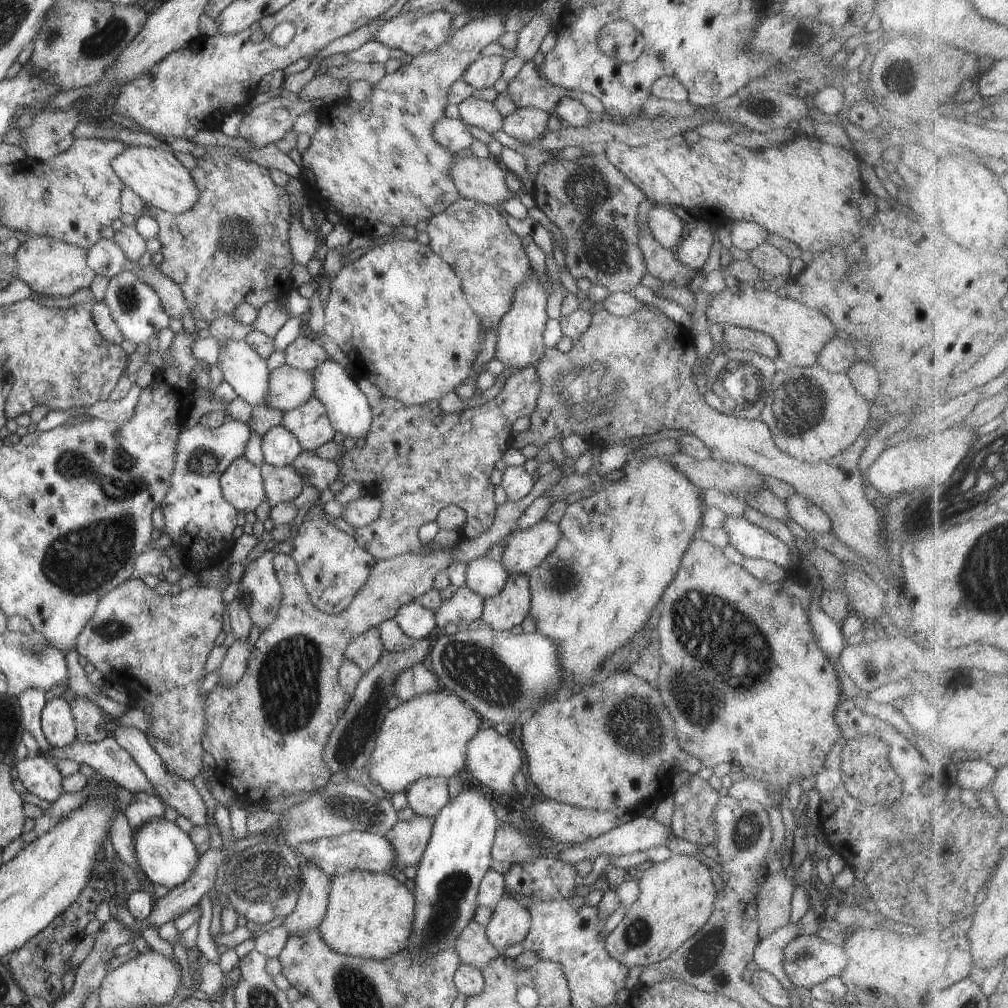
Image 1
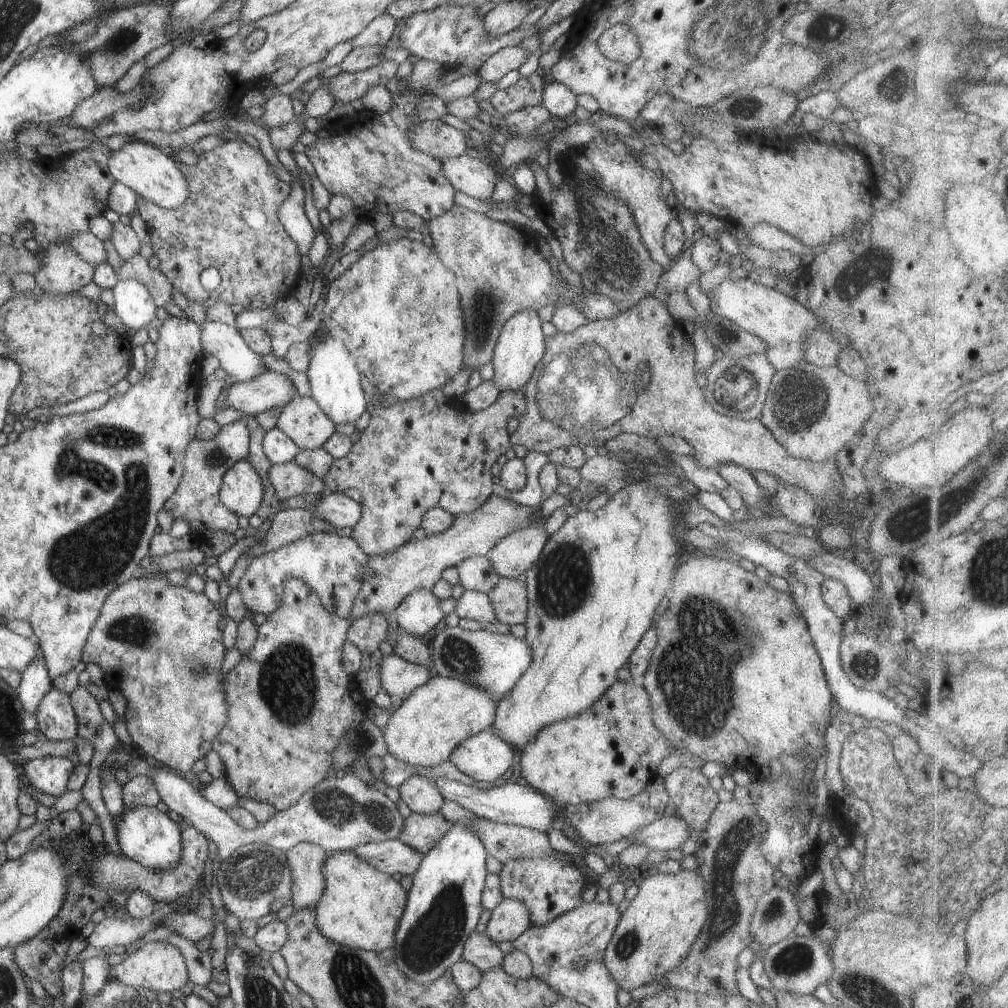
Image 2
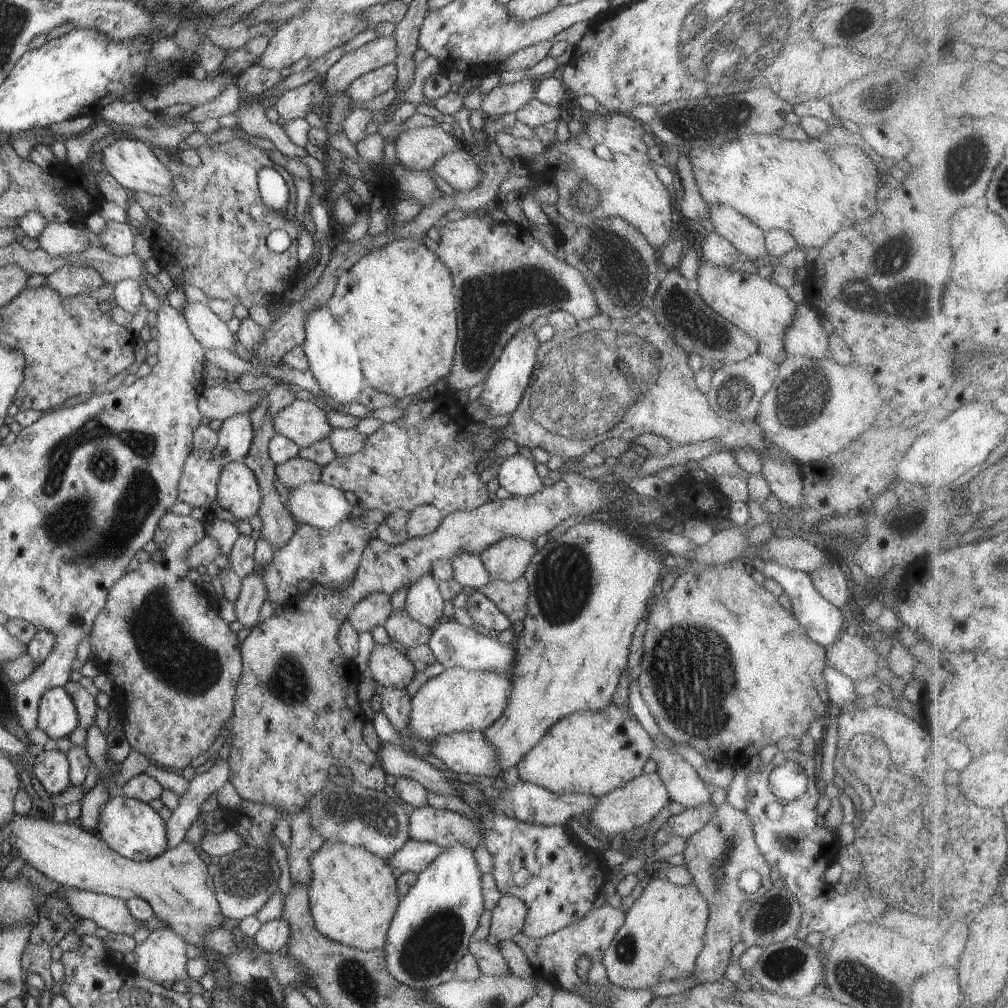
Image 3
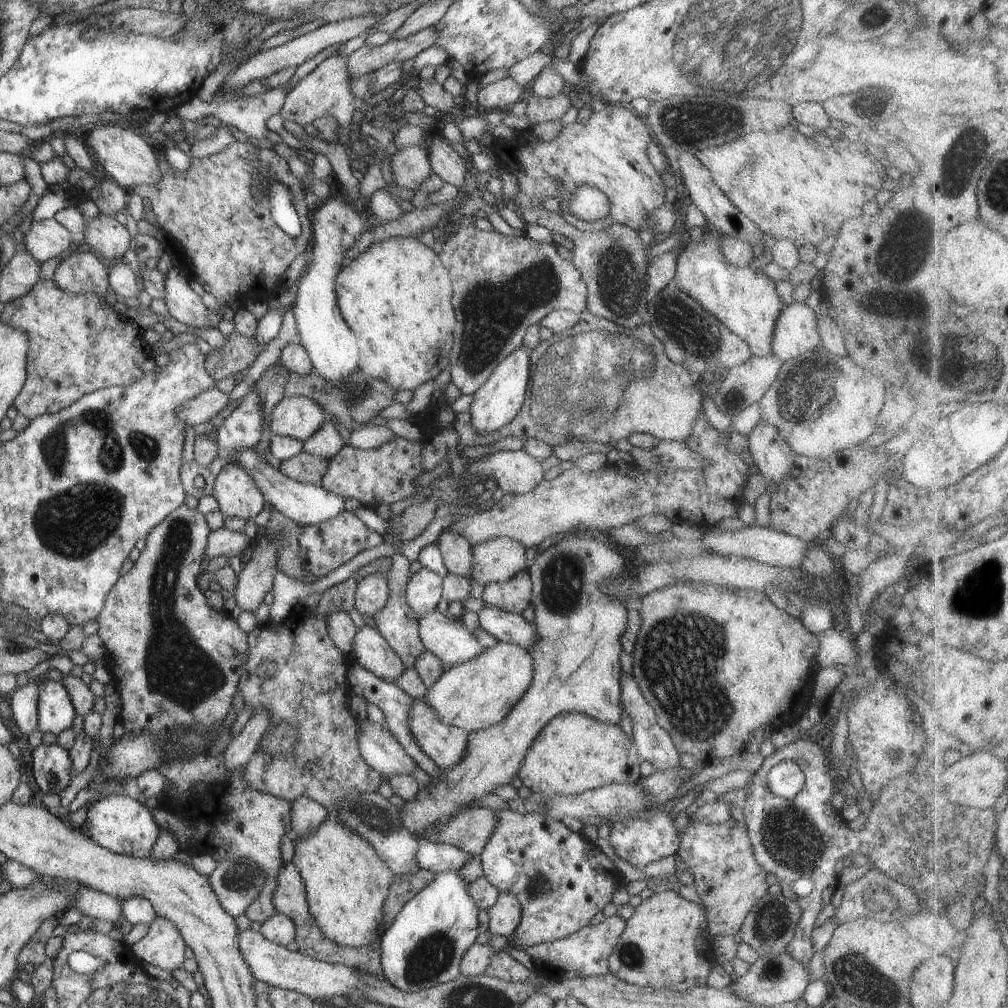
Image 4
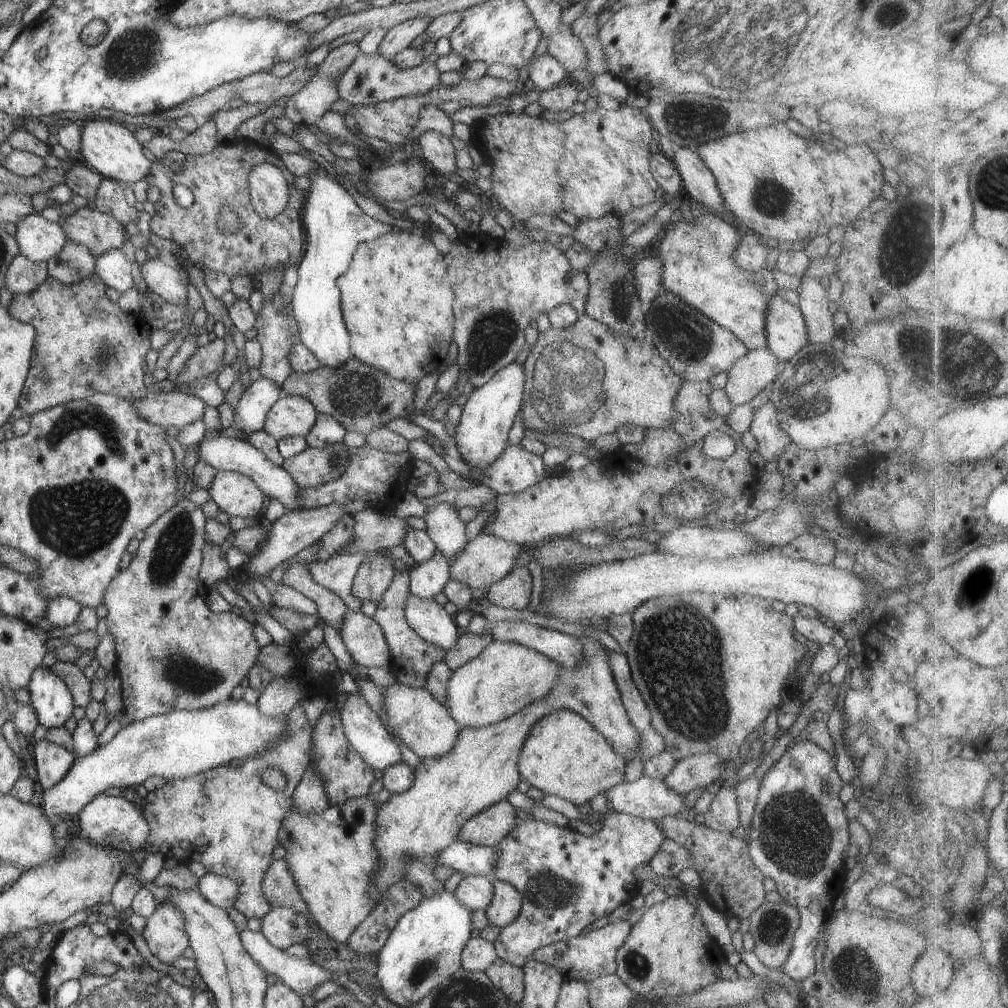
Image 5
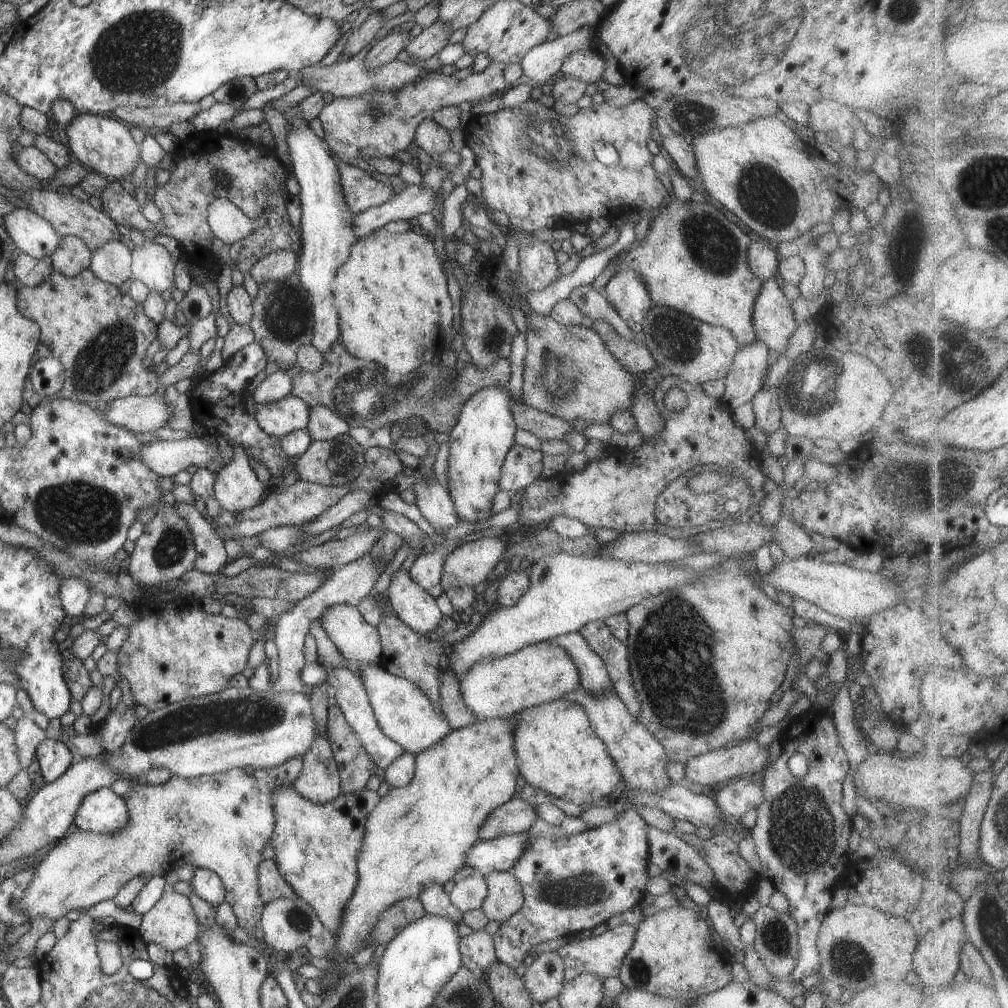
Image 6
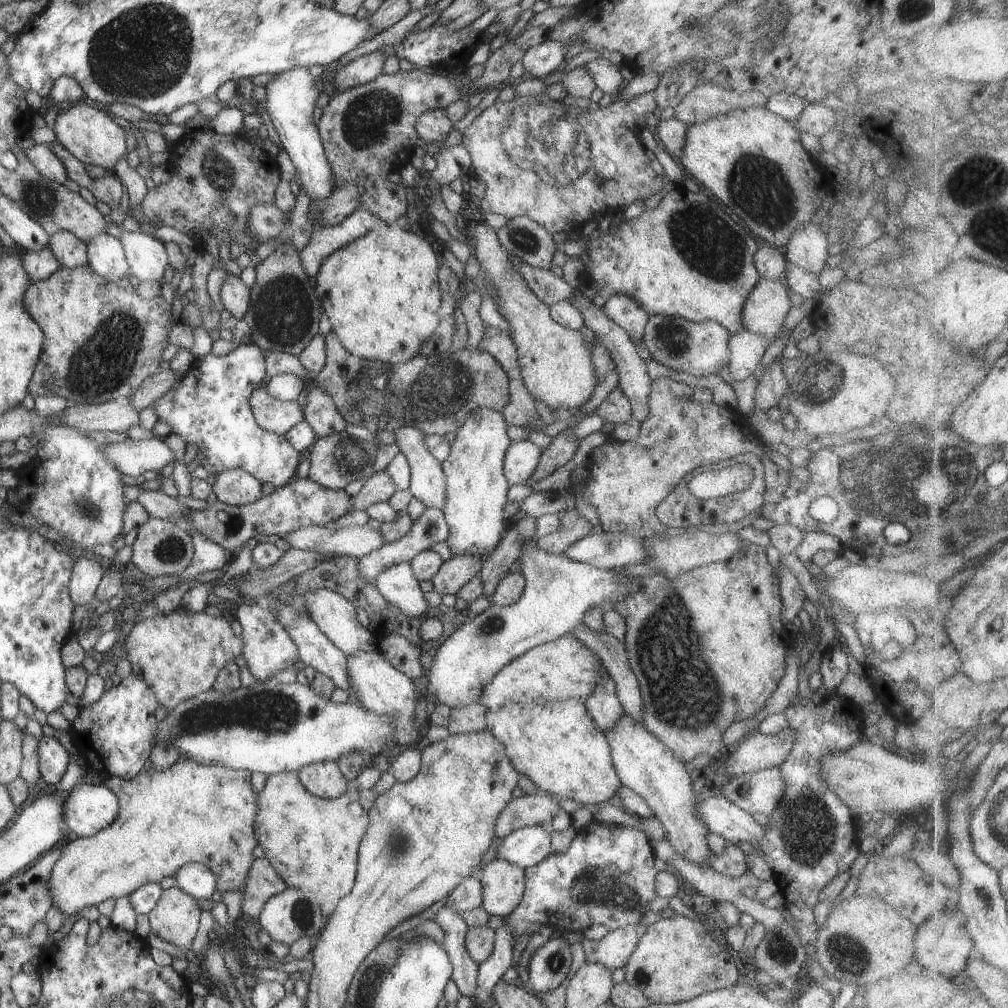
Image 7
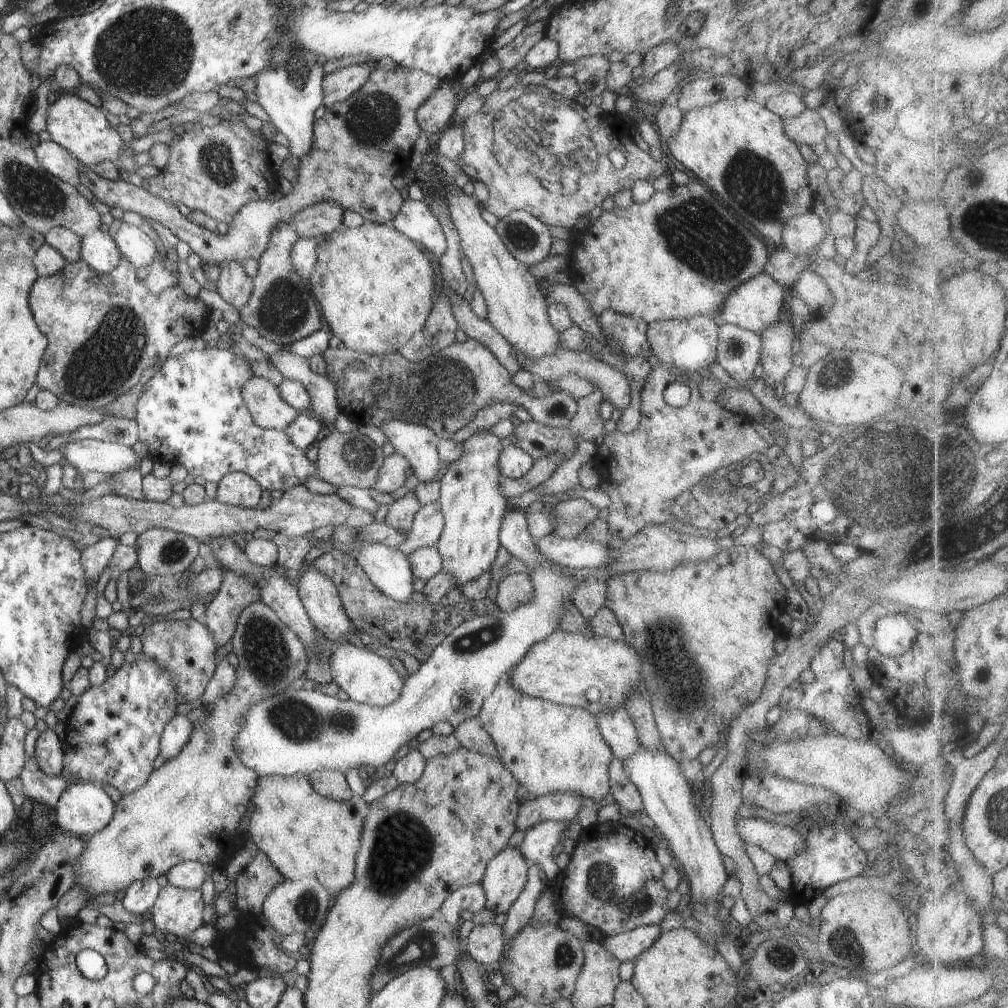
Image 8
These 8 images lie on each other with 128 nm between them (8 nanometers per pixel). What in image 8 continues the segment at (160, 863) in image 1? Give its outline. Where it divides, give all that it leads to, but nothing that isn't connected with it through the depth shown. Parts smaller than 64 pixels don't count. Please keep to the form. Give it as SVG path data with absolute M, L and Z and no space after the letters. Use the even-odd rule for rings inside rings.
M77 780L59 796L54 807L56 826L75 837L91 837L111 820L114 814L111 799L99 785Z

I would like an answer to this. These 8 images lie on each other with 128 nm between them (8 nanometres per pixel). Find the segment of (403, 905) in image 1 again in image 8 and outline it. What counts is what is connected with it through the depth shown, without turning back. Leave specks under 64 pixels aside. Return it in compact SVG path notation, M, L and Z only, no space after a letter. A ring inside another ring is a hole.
M270 775L257 777L251 802L253 809L247 824L248 839L267 856L284 880L301 881L306 877L315 878L331 899L353 883L354 857L362 836L362 825L369 811L368 804L359 796L353 795L341 801L327 799L312 790L305 775Z

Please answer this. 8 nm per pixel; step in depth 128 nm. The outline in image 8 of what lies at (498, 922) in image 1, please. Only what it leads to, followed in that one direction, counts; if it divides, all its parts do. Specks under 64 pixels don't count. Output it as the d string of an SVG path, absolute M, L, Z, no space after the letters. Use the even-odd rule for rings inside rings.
M505 847L493 856L479 883L485 896L484 908L494 916L506 913L523 891L528 868L529 863L520 856L516 848Z

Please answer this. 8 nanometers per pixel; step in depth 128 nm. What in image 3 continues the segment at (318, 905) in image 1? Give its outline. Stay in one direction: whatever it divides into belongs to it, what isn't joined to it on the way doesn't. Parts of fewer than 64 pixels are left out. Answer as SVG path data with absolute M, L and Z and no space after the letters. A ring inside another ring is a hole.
M302 809L299 814L287 818L291 828L291 844L287 846L287 864L292 884L309 886L309 854L323 844L323 838L315 830L311 830L311 820L307 810Z

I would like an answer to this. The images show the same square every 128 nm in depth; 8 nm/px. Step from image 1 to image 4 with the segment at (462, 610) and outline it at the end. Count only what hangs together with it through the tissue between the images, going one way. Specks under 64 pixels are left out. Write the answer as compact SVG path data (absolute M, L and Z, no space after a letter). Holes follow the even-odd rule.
M488 605L477 612L479 627L494 636L497 641L512 643L523 649L532 644L534 627L526 622L521 615L512 614Z

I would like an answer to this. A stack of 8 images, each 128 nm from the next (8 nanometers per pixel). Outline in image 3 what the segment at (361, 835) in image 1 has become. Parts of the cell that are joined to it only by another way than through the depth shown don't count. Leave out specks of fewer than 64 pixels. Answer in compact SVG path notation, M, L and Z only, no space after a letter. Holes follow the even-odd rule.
M408 839L395 854L393 858L384 860L391 868L403 872L419 873L427 864L435 860L435 856L441 852L441 847L432 843L423 843Z

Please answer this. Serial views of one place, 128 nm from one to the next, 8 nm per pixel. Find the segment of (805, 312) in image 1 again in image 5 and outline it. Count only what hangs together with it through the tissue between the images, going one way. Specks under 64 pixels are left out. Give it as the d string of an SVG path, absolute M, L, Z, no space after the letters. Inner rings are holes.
M702 212L698 218L695 218L694 224L689 224L687 221L668 224L654 243L662 259L662 289L673 292L673 295L686 304L697 308L700 314L707 316L723 329L729 330L747 351L753 351L766 348L766 308L778 288L771 271L760 269L756 272L748 272L732 264L732 251L741 238L737 233L734 224L725 222L712 213Z

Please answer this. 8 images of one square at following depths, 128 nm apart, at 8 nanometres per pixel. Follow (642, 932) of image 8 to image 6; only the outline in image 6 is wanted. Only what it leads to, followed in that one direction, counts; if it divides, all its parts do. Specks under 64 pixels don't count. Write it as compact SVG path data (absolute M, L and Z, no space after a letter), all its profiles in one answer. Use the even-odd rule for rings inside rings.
M623 923L615 928L607 928L599 936L593 936L587 940L570 940L565 946L557 948L553 952L562 959L564 965L562 979L569 981L582 973L593 974L599 979L618 977L622 957L629 951L633 943L635 930L633 926Z

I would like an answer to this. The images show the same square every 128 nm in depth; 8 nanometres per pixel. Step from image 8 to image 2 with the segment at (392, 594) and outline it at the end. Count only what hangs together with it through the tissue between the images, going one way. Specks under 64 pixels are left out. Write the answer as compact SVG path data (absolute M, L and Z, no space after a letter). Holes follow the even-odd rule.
M439 626L429 636L432 670L441 677L455 678L473 684L493 696L495 704L513 688L517 678L529 668L531 648L523 637L509 633L492 633L486 630L462 629L458 626Z

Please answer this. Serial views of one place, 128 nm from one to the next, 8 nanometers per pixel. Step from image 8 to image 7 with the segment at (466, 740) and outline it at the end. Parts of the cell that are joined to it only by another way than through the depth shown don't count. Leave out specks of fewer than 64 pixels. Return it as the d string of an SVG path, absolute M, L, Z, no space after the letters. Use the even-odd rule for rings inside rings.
M473 702L449 709L449 724L446 728L449 734L480 732L486 729L486 714L480 703Z

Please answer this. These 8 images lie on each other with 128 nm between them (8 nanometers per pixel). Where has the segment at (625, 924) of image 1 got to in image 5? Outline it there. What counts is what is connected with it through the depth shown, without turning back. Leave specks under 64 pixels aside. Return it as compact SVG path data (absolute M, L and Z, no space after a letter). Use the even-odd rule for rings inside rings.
M689 896L667 897L663 902L653 904L643 911L614 955L615 974L633 993L657 999L681 997L694 994L717 981L718 965L724 961L724 954L722 948L707 933Z

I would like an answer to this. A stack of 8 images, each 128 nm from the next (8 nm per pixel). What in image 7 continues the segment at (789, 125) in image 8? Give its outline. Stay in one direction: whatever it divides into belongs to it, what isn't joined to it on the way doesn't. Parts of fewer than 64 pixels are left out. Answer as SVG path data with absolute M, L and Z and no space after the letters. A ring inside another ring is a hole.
M809 103L797 118L795 130L811 134L817 139L823 140L826 133L830 133L833 128L837 128L837 113L836 110L827 106Z

